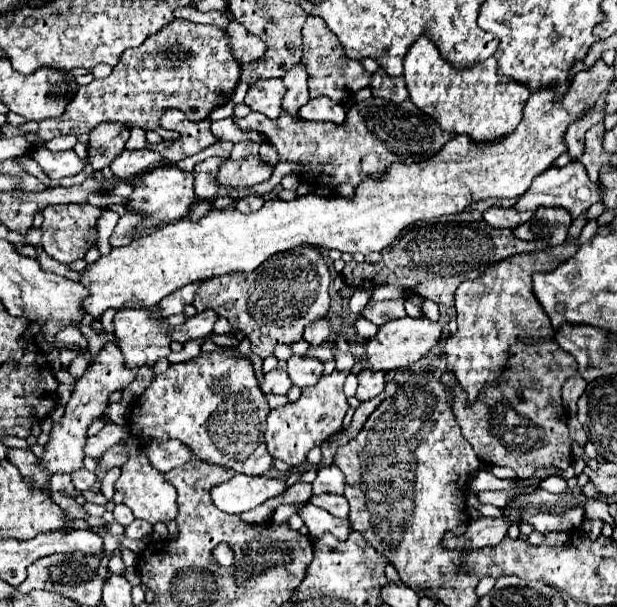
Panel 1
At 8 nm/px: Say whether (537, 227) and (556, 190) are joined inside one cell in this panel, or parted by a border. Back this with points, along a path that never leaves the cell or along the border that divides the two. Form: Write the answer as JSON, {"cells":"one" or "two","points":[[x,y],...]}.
{"cells":"two","points":[[534,210],[536,208],[539,208],[540,206],[561,206],[567,209],[569,213],[571,213],[574,220]]}

